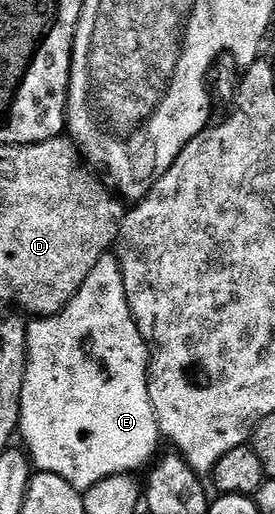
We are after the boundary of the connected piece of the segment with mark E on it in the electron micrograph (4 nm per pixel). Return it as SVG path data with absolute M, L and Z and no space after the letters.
M108 253L105 255L96 265L96 269L92 269L92 273L88 273L84 285L78 290L76 297L67 307L63 307L61 311L55 314L38 317L35 323L31 322L29 324L28 330L30 333L30 358L26 365L26 380L24 381L24 389L22 390L20 439L22 435L23 441L26 442L24 444L25 450L28 452L33 466L38 471L56 473L60 477L64 477L72 486L83 493L92 485L96 485L113 475L130 475L131 473L138 473L134 471L140 470L142 466L145 468L155 458L154 450L158 447L158 439L160 440L158 415L154 412L152 397L150 396L152 347L147 343L144 336L142 336L142 331L138 328L138 323L134 320L132 309L128 305L128 293L124 289L121 262L113 254Z

